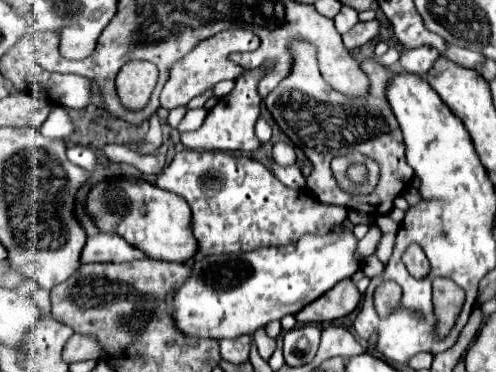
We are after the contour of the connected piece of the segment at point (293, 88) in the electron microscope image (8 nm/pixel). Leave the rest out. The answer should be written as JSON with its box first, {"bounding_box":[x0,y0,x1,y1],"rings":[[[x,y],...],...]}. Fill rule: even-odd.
{"bounding_box":[263,38,413,218],"rings":[[[294,38],[290,42],[290,48],[293,53],[291,72],[263,102],[271,112],[273,120],[279,124],[279,128],[311,160],[313,170],[307,178],[309,194],[325,204],[367,212],[371,218],[389,214],[393,208],[393,200],[407,190],[413,178],[413,170],[405,162],[405,144],[401,128],[383,94],[389,84],[391,72],[387,68],[373,64],[373,60],[367,60],[363,68],[371,80],[371,92],[363,100],[347,100],[339,96],[339,92],[331,92],[327,82],[323,82],[315,45],[301,38]],[[353,150],[361,152],[367,158],[373,158],[381,168],[381,178],[371,194],[355,196],[341,190],[331,172],[331,160]]]}

